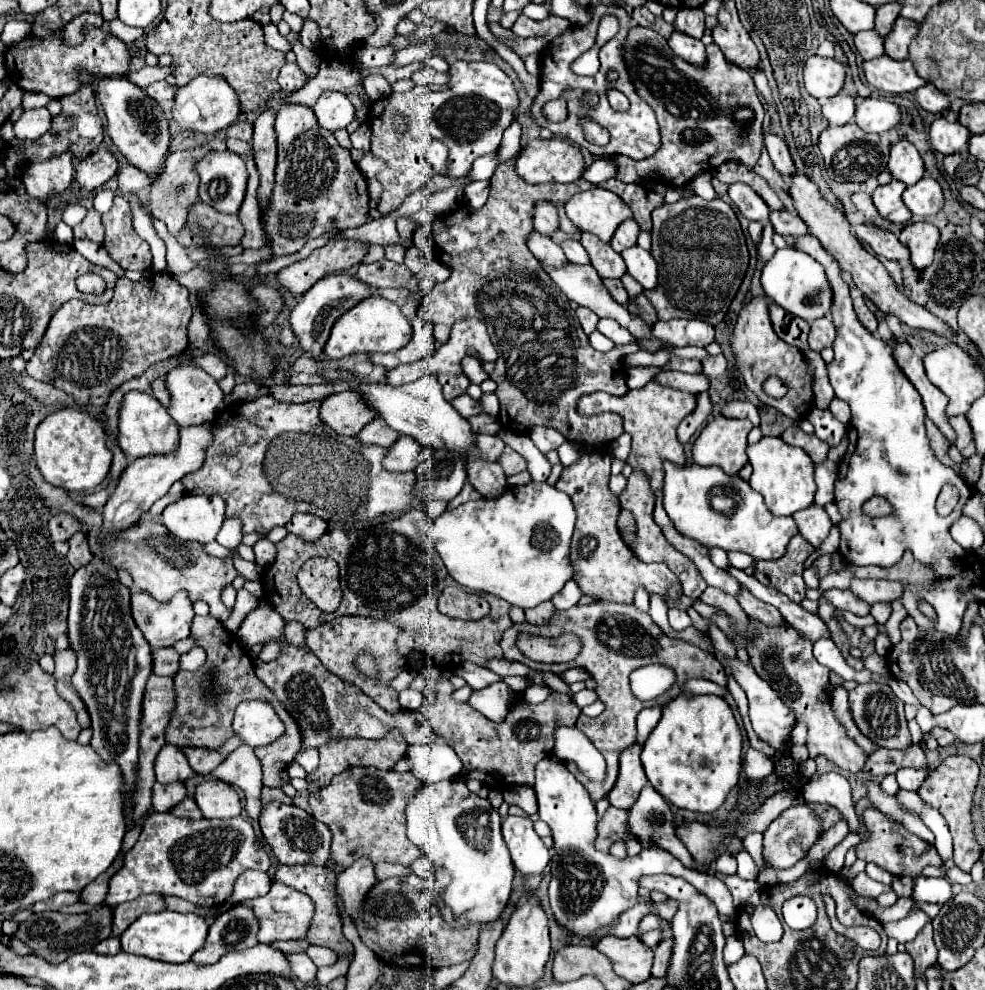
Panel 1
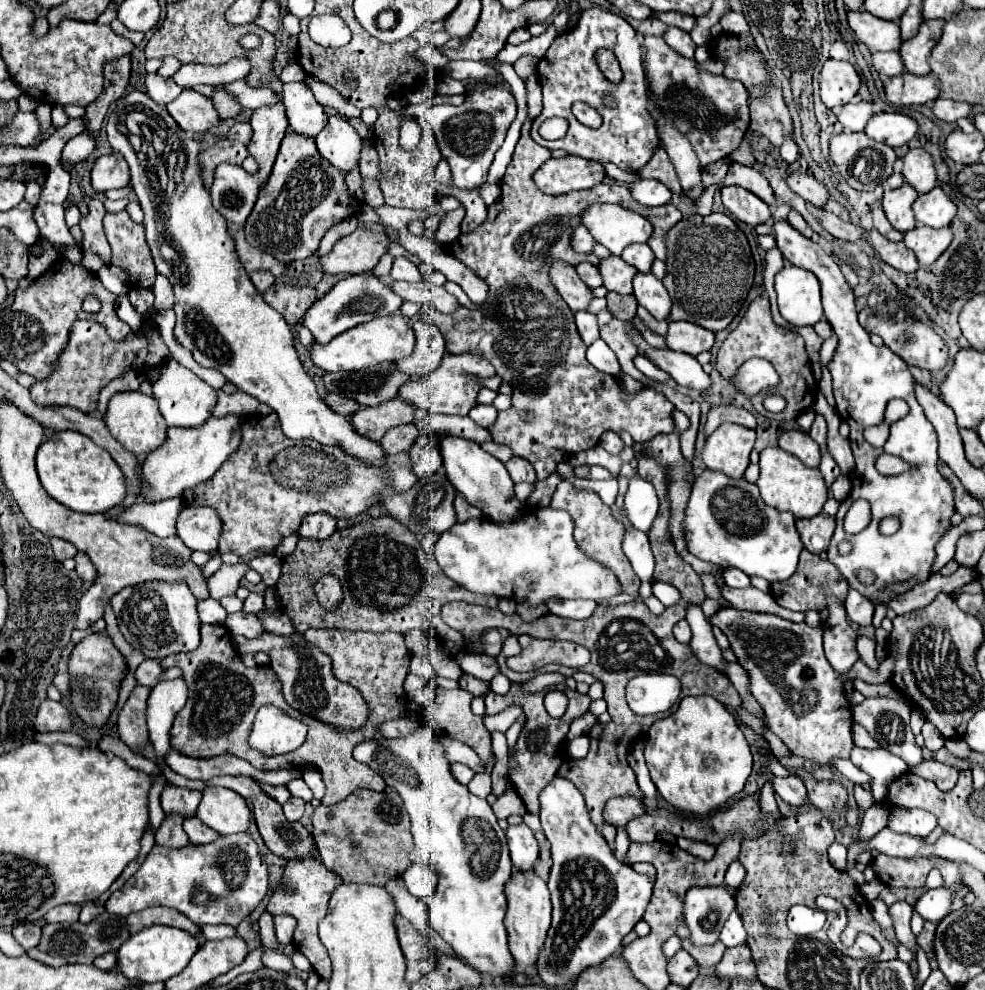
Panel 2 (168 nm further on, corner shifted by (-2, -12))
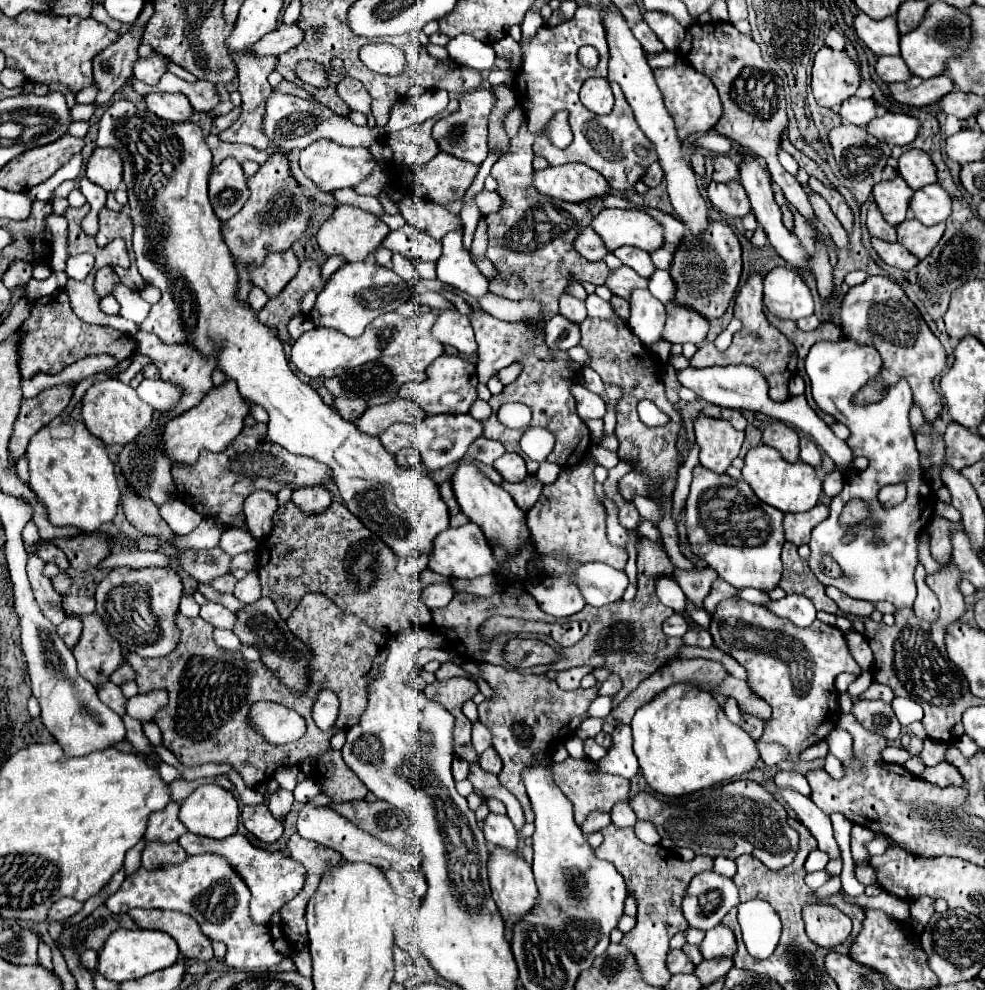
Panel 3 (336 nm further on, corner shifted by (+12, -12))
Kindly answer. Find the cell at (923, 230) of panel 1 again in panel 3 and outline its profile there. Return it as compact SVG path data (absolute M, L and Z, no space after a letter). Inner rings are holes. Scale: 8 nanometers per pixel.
M905 220L903 224L897 226L897 242L905 246L913 256L923 260L933 246L941 240L945 230L945 224L935 224L935 226L923 226L917 220Z

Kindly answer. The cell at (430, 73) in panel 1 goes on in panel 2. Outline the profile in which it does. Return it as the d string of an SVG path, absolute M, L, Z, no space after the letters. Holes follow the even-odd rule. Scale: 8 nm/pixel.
M445 76L443 82L437 84L435 88L439 90L439 94L465 94L465 86L463 86L463 82L457 82L457 80L449 78L449 76Z

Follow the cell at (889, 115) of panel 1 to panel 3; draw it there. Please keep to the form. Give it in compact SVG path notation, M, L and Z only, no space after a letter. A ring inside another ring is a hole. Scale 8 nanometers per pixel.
M885 112L867 124L867 132L889 146L905 146L915 140L919 132L919 120L907 114Z

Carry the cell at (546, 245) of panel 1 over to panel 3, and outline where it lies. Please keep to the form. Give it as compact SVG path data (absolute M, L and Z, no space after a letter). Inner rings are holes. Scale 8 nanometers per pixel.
M563 292L559 296L559 314L563 314L565 318L569 318L571 322L577 322L581 324L587 316L587 310L585 310L585 302L575 298L575 296L569 296L567 292Z

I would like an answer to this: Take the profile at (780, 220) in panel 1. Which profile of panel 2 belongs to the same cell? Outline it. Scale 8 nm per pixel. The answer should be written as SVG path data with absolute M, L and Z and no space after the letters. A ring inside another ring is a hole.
M791 210L791 212L789 212L789 216L787 216L787 220L789 220L789 222L791 222L791 226L795 226L803 236L813 238L813 230L811 230L811 226L803 220L803 216L801 216L797 210Z

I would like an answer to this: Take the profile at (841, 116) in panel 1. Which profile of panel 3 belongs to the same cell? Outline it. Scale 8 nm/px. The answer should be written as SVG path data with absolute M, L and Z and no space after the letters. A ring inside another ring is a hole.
M851 96L849 100L845 100L839 108L839 116L841 116L841 122L843 124L855 124L859 128L865 128L873 116L877 114L877 104L869 98L869 100L861 100L861 98L855 98Z

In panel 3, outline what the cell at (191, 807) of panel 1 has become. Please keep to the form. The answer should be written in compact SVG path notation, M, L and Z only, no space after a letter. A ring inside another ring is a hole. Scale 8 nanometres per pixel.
M183 834L179 838L179 844L185 848L187 854L203 854L203 852L213 852L213 854L221 854L229 860L229 864L245 878L245 884L251 890L251 920L255 924L269 924L271 916L285 904L289 902L303 886L303 878L305 878L305 868L293 860L289 860L287 856L283 856L281 852L271 852L271 850L261 850L249 844L249 840L243 834L233 834L229 838L223 840L213 840L213 838L205 838L205 836L197 836L197 834Z

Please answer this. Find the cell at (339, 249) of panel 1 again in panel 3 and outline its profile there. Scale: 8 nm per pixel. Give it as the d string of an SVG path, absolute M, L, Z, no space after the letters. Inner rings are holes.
M345 204L345 206L337 206L331 218L321 226L321 230L317 232L317 244L327 258L341 256L345 262L361 262L383 244L387 234L389 228L381 220L377 220L375 214Z

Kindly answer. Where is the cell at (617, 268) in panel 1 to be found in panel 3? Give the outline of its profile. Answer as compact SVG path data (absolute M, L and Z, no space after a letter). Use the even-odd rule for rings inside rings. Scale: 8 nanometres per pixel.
M621 266L621 268L615 268L609 272L607 280L605 280L605 286L615 294L615 296L621 296L621 298L629 298L629 290L633 288L645 288L647 286L647 280L637 276L633 268L629 266Z

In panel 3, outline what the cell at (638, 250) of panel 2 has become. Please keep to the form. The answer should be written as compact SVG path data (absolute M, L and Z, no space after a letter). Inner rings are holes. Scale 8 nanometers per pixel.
M623 246L623 248L617 248L613 252L625 266L633 268L639 276L643 278L649 278L653 272L655 272L655 266L649 258L649 252L645 250L639 250L639 248L631 248L631 246Z

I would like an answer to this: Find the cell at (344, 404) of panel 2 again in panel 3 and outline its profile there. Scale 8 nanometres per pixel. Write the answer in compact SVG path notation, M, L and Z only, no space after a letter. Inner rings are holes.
M335 398L333 408L337 410L337 414L341 414L341 418L355 422L363 412L365 412L365 402L361 402L361 398Z

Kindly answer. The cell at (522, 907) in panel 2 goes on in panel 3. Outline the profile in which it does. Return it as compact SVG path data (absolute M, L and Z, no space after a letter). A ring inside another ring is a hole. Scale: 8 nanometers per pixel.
M493 848L491 860L489 860L489 882L491 882L493 900L503 916L503 922L509 928L513 928L521 918L525 918L529 914L529 910L533 908L533 904L537 902L537 886L533 880L531 866L517 854L509 854L507 850Z

